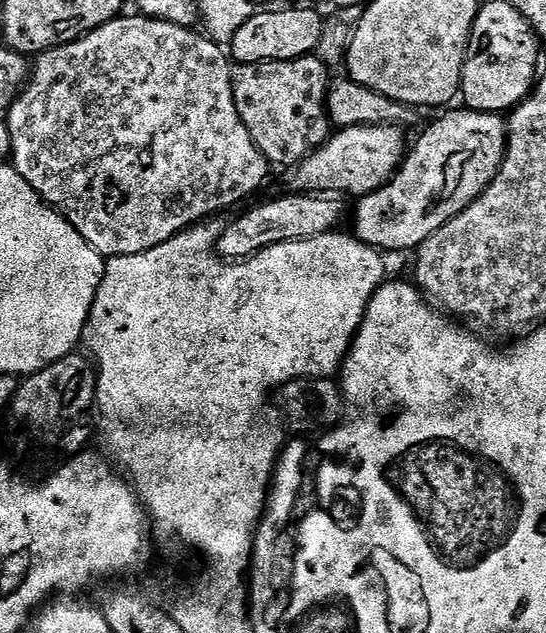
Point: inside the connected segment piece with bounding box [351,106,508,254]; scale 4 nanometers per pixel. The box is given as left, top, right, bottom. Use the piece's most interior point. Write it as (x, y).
(453, 161)

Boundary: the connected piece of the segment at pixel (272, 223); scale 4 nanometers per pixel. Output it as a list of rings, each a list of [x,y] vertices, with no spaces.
[[[289,191],[289,196],[276,196],[265,204],[248,208],[237,220],[228,220],[216,243],[217,253],[229,262],[239,262],[255,257],[263,248],[282,242],[309,240],[335,232],[344,216],[345,197],[331,192]]]

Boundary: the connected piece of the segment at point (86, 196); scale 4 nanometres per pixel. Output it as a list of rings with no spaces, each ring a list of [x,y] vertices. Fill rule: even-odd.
[[[143,14],[131,15],[121,15],[106,22],[101,28],[79,36],[74,42],[59,44],[57,48],[47,48],[39,53],[31,65],[23,92],[8,107],[6,113],[12,139],[12,167],[18,170],[18,174],[22,174],[22,178],[26,178],[26,182],[30,182],[30,186],[45,202],[51,204],[56,211],[64,213],[74,230],[78,230],[78,234],[82,234],[82,238],[86,238],[86,242],[90,242],[90,246],[94,246],[94,250],[98,250],[105,258],[142,254],[152,247],[162,246],[162,242],[174,238],[185,228],[215,217],[223,208],[258,191],[270,171],[268,159],[262,154],[254,138],[250,138],[250,130],[246,130],[232,97],[233,65],[230,63],[229,53],[199,31],[165,20],[154,20]]]

